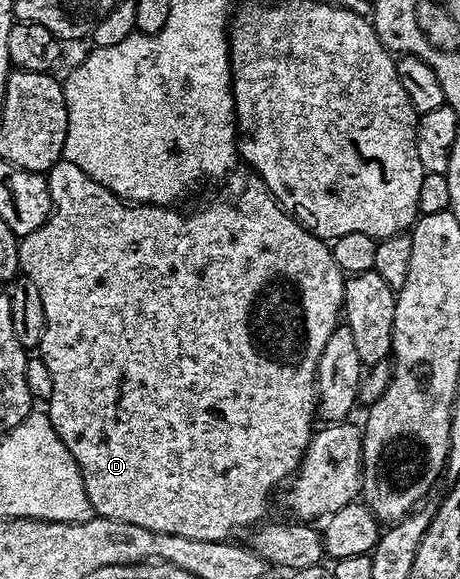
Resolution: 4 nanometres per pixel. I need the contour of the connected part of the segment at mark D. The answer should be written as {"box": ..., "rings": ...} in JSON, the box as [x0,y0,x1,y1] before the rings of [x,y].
{"box":[18,159,346,540],"rings":[[[61,159],[48,173],[50,182],[50,202],[52,211],[49,218],[38,227],[32,230],[32,234],[21,237],[18,241],[18,266],[21,275],[32,278],[36,290],[40,290],[40,299],[44,302],[44,318],[46,329],[44,338],[40,345],[40,359],[48,366],[48,374],[52,374],[52,394],[48,401],[50,421],[56,430],[58,437],[64,442],[64,446],[72,454],[72,458],[78,464],[78,469],[84,482],[84,490],[88,494],[88,502],[92,502],[92,510],[95,517],[103,516],[109,520],[128,522],[132,526],[144,526],[144,530],[152,530],[160,534],[180,534],[180,538],[200,538],[201,540],[230,540],[233,532],[241,528],[249,529],[259,522],[267,519],[266,511],[270,508],[270,495],[274,492],[277,484],[285,485],[293,477],[302,464],[306,448],[310,445],[310,437],[316,431],[316,413],[318,411],[318,363],[320,354],[324,354],[324,346],[328,346],[328,338],[332,338],[332,330],[338,327],[340,317],[343,315],[342,299],[346,289],[346,280],[340,266],[330,253],[330,244],[314,236],[310,230],[299,224],[287,209],[283,208],[273,194],[268,191],[261,180],[254,178],[252,182],[239,194],[235,200],[210,200],[191,212],[177,212],[179,209],[174,206],[163,206],[160,204],[135,204],[120,199],[112,194],[100,182],[88,178],[80,166],[73,164],[71,160]]]}

